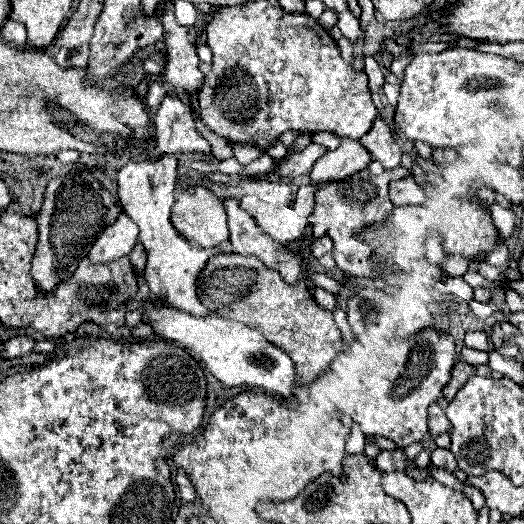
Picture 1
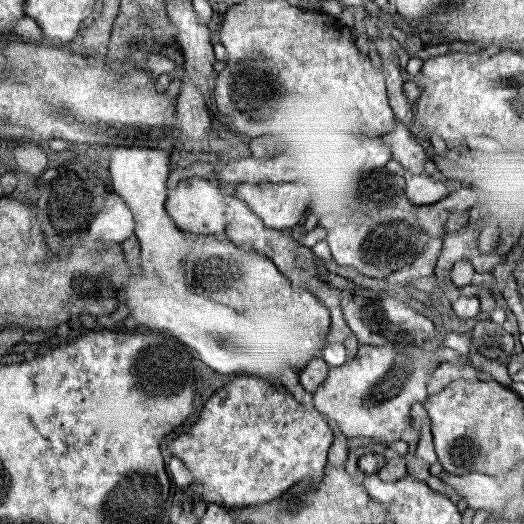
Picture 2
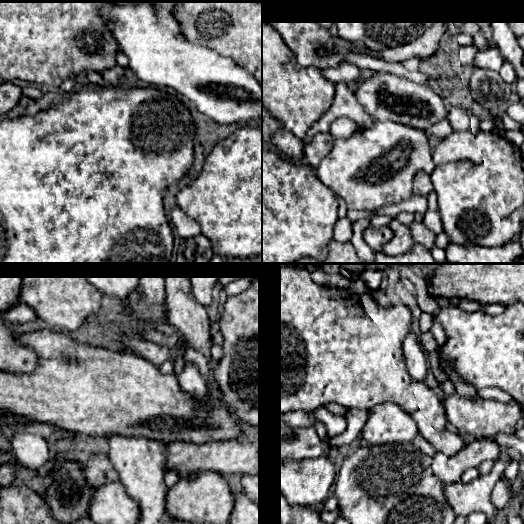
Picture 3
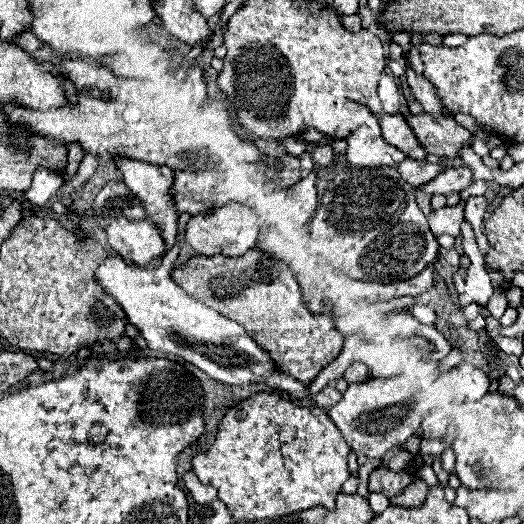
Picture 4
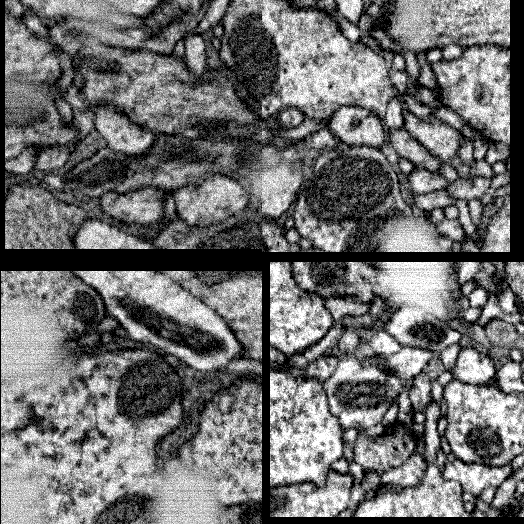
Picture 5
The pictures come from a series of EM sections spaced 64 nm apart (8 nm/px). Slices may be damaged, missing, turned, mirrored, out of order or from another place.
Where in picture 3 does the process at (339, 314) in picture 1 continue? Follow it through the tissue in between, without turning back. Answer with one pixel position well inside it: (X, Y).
(345, 105)

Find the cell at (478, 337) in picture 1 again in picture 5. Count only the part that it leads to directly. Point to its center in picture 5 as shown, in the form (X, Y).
(450, 356)

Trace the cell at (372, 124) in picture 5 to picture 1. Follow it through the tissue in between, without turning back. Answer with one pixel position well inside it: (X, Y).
(351, 157)

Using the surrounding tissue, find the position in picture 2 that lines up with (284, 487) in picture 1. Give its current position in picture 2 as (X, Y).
(269, 489)

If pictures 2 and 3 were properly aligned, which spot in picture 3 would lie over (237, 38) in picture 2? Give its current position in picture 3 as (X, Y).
(237, 328)

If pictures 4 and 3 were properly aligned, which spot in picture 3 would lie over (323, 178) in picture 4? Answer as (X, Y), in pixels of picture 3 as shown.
(342, 449)

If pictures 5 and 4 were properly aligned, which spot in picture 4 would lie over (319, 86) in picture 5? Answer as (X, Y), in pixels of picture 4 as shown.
(337, 102)

